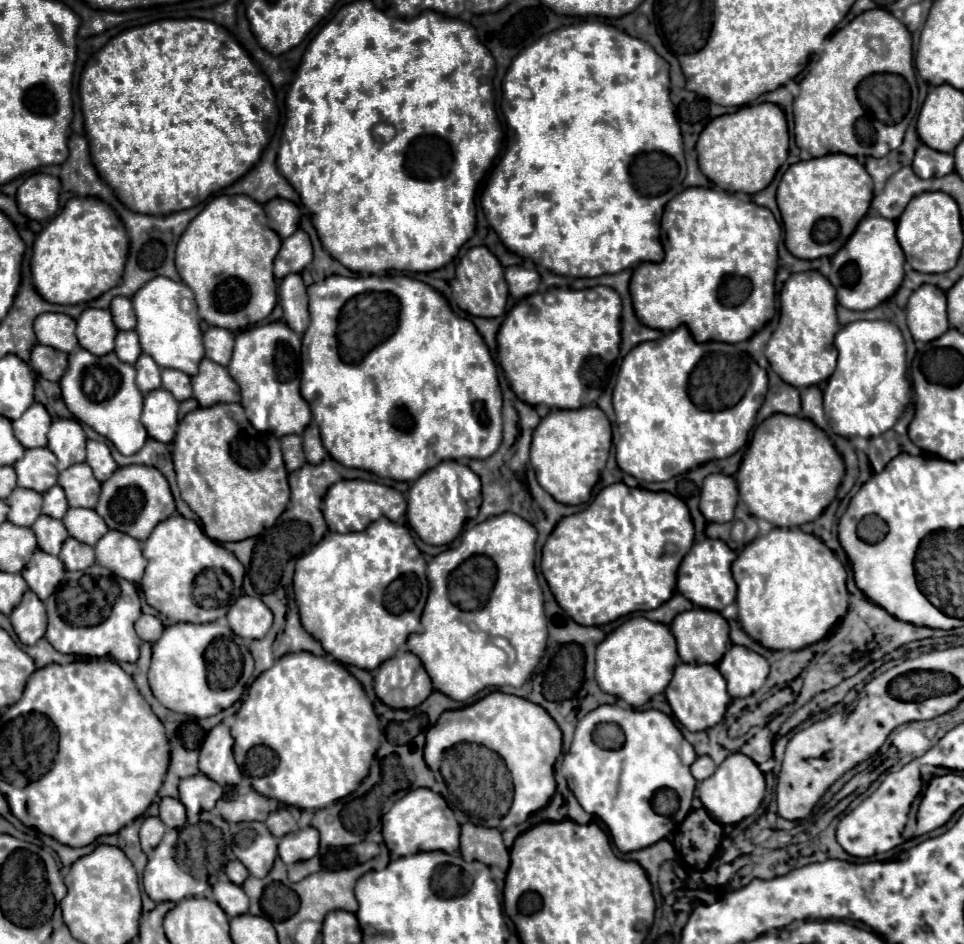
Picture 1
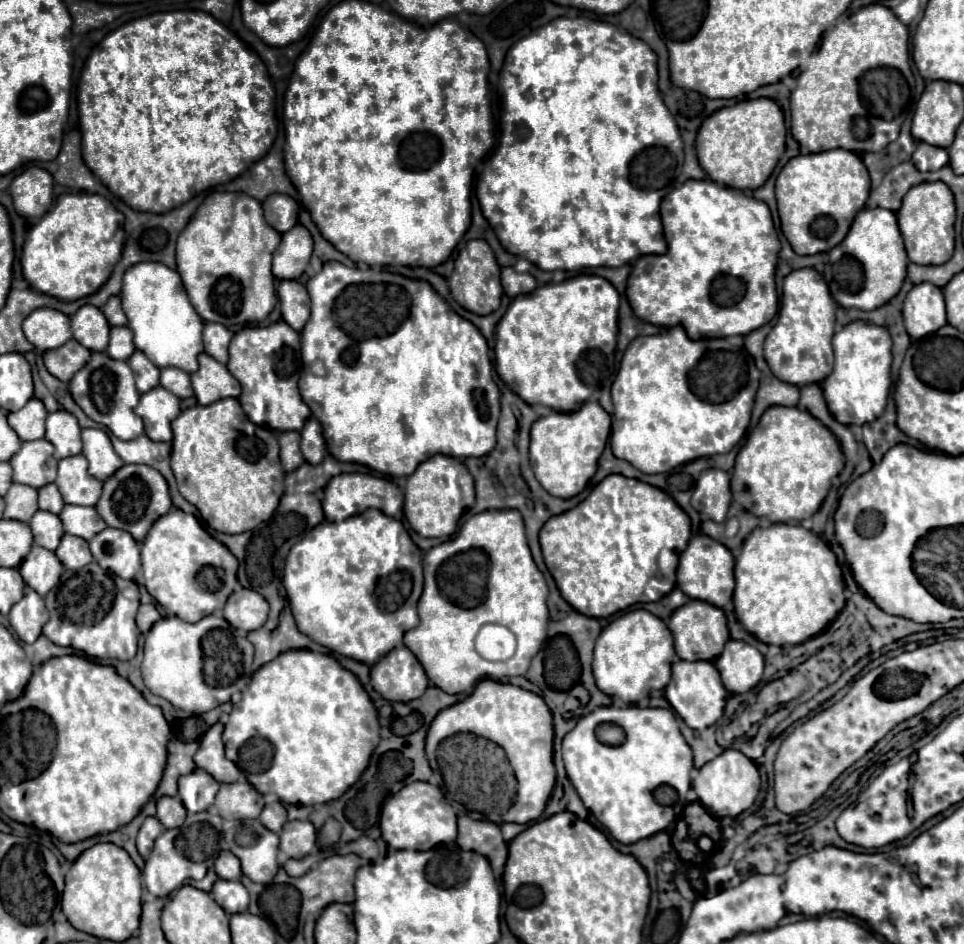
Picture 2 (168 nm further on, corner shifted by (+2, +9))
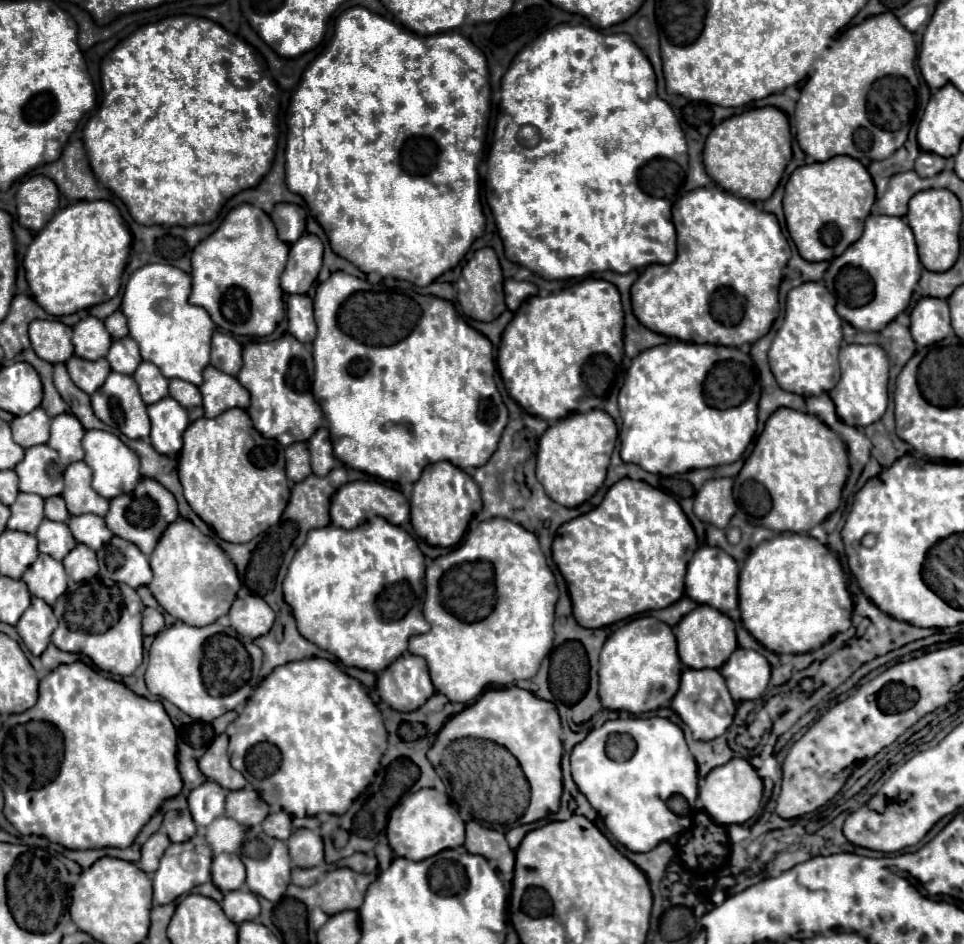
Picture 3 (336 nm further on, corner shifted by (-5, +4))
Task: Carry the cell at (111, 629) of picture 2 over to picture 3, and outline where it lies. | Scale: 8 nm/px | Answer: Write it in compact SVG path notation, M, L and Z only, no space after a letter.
M119 584L122 594L122 601L125 606L121 610L121 618L115 626L111 626L105 634L87 634L87 632L73 632L69 630L63 622L59 628L53 632L51 640L53 644L63 650L63 652L73 652L73 654L83 654L91 658L91 662L109 674L117 676L131 676L135 668L143 661L143 634L141 634L141 612L143 612L143 602L137 596L133 588L125 584Z

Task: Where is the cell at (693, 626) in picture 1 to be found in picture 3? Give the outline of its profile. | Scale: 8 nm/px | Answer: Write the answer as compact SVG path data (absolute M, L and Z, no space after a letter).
M707 604L697 606L687 616L681 618L681 622L673 628L679 648L679 658L687 668L703 670L703 668L721 668L725 660L735 652L737 638L735 638L735 626L733 620L715 608L709 608Z

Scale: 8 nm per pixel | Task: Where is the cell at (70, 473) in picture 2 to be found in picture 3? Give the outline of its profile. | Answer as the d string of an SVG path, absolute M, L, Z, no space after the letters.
M73 462L67 466L65 490L61 496L65 498L71 516L85 512L105 516L105 512L109 510L109 500L105 500L91 488L91 468L85 462Z

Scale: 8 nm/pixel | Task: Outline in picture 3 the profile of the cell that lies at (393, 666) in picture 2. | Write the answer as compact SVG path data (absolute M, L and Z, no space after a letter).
M405 652L379 674L377 692L393 710L413 712L435 694L435 688L425 660Z

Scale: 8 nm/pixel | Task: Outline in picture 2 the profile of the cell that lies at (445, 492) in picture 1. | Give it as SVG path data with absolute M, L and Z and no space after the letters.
M434 455L428 461L420 463L418 469L414 471L414 475L408 477L404 515L410 523L410 527L418 535L426 538L438 538L444 542L451 539L456 533L458 521L474 502L474 480L466 466L458 459L454 461L448 455Z

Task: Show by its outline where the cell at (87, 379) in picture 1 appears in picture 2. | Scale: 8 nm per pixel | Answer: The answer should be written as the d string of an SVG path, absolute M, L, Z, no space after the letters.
M92 351L88 363L70 379L70 395L82 411L96 423L108 427L118 439L136 439L144 433L142 419L134 413L140 393L134 385L134 373L126 361L110 359L106 353Z

